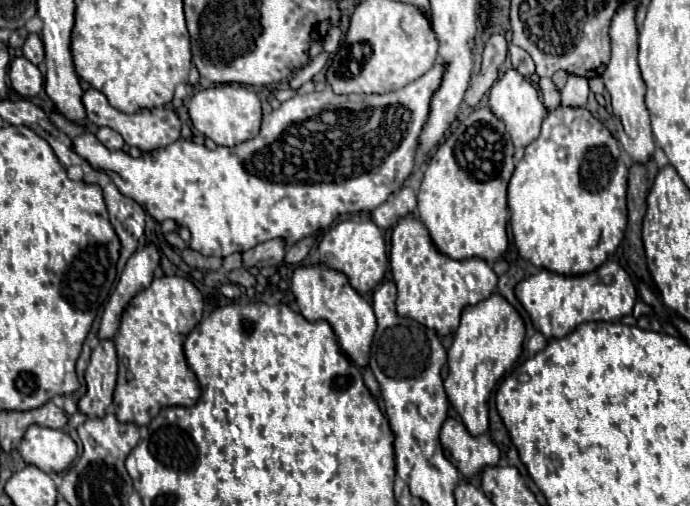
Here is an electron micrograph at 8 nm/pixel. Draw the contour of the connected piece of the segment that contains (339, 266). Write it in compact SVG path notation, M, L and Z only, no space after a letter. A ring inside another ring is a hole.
M354 220L338 222L322 234L322 238L318 242L318 262L326 264L328 268L332 268L336 272L346 274L350 280L350 286L358 294L372 292L384 278L386 264L388 264L384 234L370 220L366 220L366 222L354 222Z

